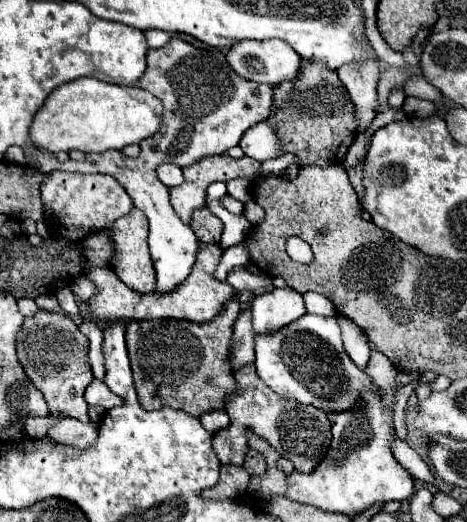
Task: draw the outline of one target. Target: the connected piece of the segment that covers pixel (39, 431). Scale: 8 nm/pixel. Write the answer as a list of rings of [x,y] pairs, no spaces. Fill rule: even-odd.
[[[38,417],[38,419],[26,419],[24,429],[26,429],[26,433],[28,433],[30,437],[38,437],[38,439],[42,439],[42,437],[46,437],[48,429],[50,429],[52,425],[56,425],[56,423],[58,423],[58,419],[56,419],[56,417]]]

